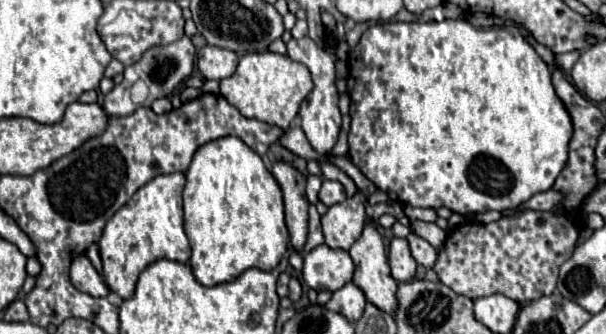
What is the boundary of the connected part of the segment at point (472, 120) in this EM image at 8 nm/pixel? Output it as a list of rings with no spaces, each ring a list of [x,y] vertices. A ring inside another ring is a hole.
[[[467,20],[443,22],[383,22],[365,30],[359,44],[349,52],[349,98],[351,98],[351,130],[349,130],[349,160],[375,184],[387,192],[393,202],[421,208],[449,208],[457,214],[477,214],[487,210],[507,210],[529,200],[537,192],[553,186],[555,178],[565,166],[573,124],[569,112],[557,98],[551,84],[549,66],[537,56],[535,48],[513,26],[475,28]]]

